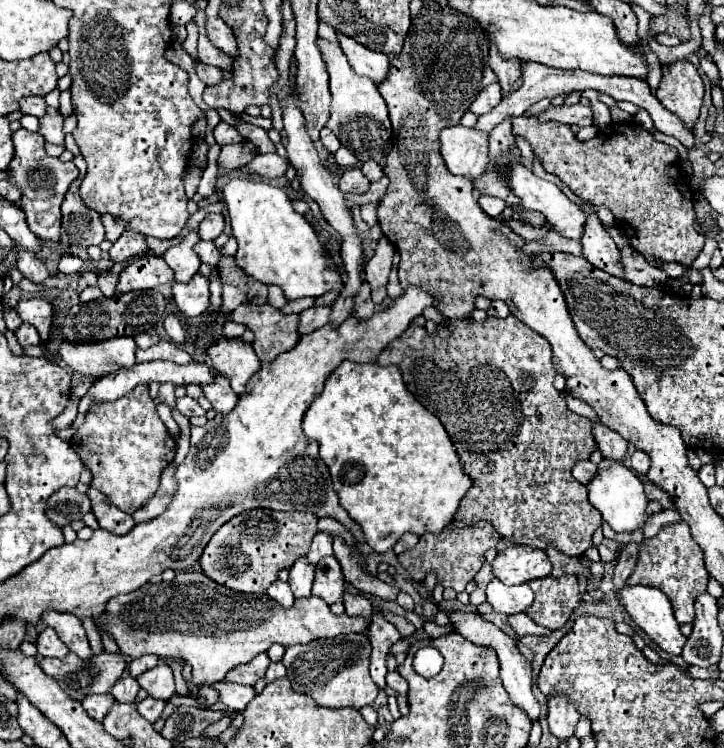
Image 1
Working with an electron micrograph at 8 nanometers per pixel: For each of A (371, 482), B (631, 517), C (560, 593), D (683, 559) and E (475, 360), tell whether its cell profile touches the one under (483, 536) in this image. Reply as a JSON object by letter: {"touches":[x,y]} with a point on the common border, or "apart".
{"A":{"touches":[434,532]},"B":"apart","C":"apart","D":"apart","E":{"touches":[477,522]}}

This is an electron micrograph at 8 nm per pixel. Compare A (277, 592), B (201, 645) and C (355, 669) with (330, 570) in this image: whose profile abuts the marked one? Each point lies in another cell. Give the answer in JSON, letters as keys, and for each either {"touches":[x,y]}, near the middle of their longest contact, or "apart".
{"A":"apart","B":{"touches":[320,599]},"C":"apart"}

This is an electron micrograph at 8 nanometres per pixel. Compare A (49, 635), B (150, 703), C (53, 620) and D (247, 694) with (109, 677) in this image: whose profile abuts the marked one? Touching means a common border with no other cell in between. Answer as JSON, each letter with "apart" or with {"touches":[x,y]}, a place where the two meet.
{"A":{"touches":[52,657]},"B":"apart","C":{"touches":[79,656]},"D":"apart"}

